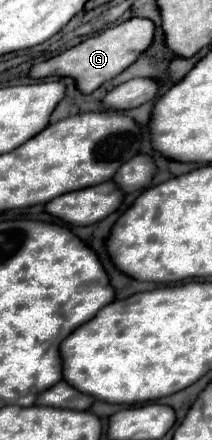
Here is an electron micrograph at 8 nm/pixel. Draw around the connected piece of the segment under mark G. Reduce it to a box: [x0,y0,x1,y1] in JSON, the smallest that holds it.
[28,18,154,94]

